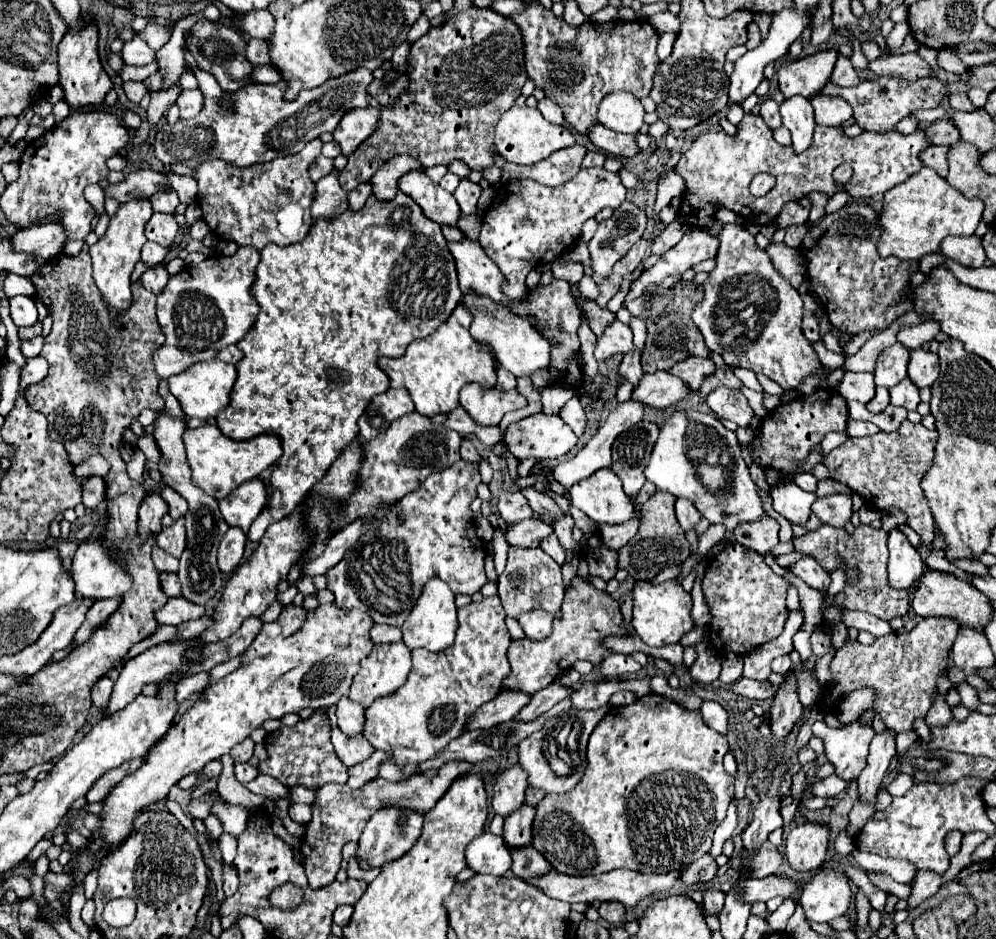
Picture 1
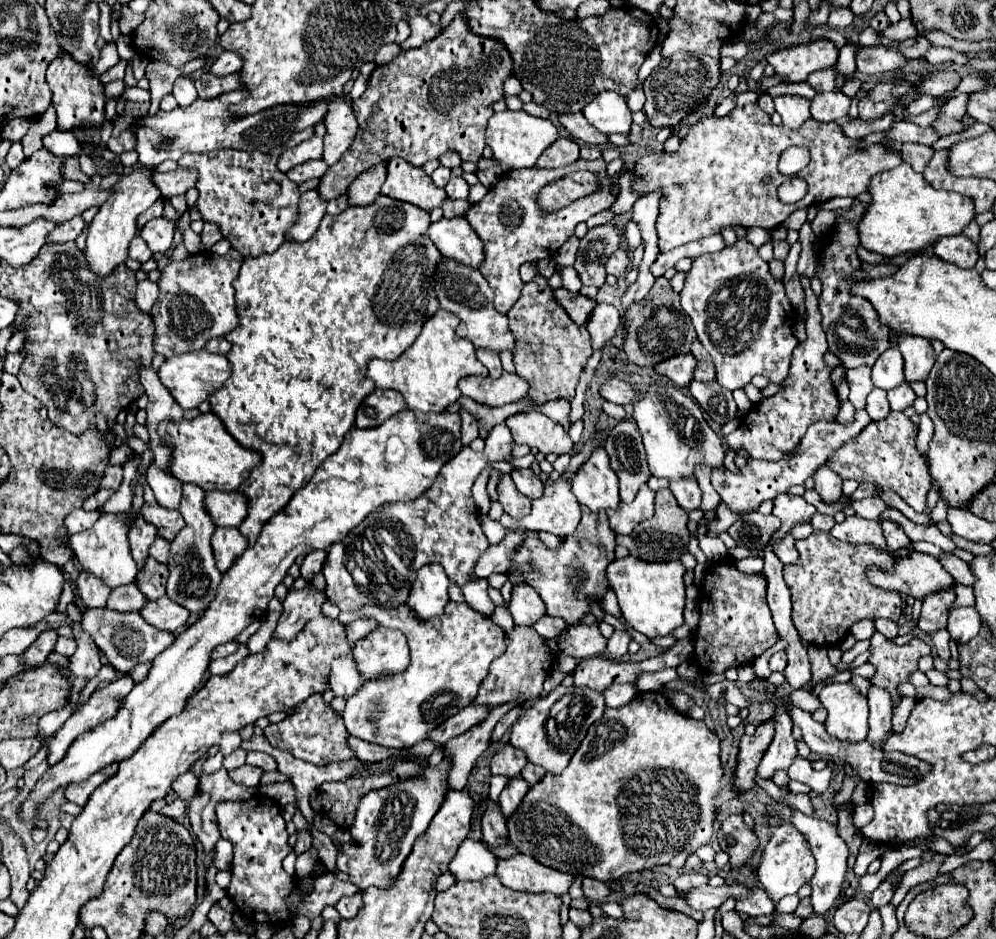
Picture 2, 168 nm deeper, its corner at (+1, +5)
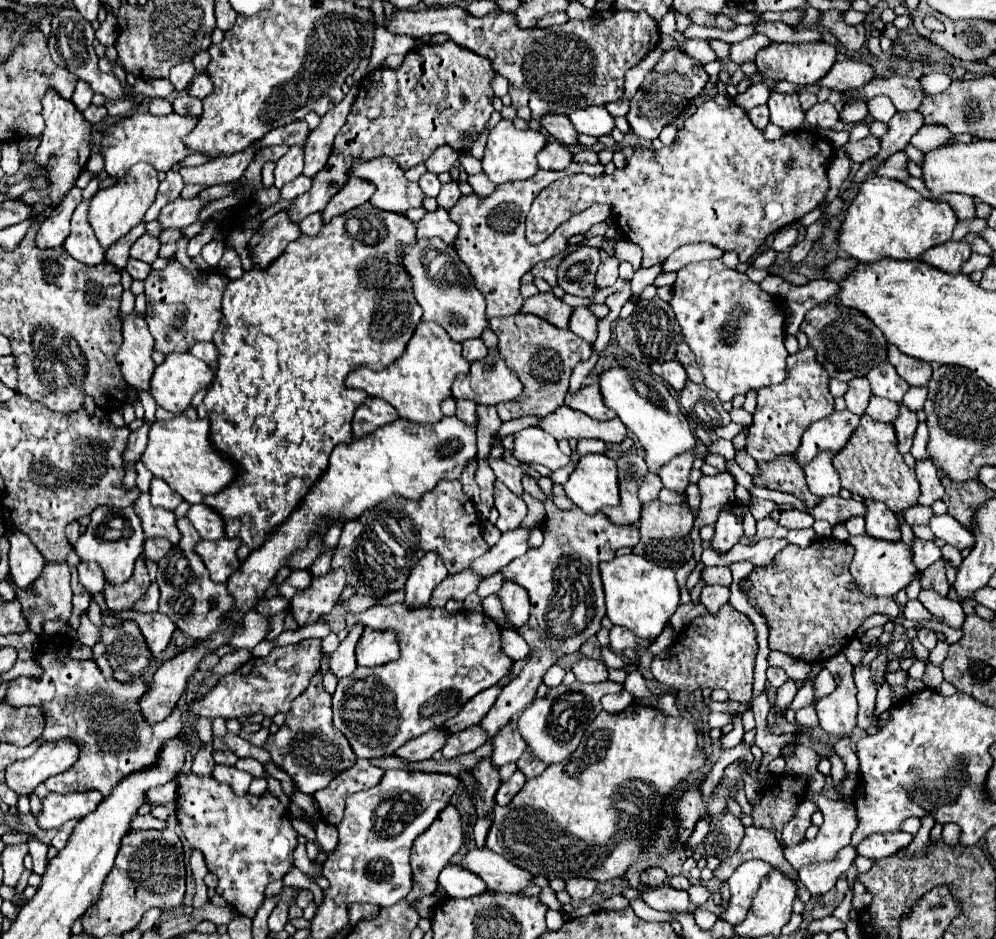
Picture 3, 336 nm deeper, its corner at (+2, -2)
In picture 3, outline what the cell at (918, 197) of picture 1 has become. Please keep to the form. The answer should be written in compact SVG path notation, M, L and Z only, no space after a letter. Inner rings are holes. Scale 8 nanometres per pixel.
M871 174L859 186L857 196L851 200L851 204L845 212L845 220L843 220L841 234L839 234L839 246L851 258L857 258L859 262L871 262L873 264L873 262L879 262L881 258L887 258L887 256L891 256L895 260L913 260L913 258L919 258L929 248L951 240L957 222L959 222L959 218L947 202L941 202L941 200L931 202L931 200L923 198L917 190L909 188L901 180Z

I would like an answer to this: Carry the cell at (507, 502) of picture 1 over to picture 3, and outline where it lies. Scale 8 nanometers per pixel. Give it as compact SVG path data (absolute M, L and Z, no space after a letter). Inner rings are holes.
M495 480L495 506L499 510L497 528L501 532L517 528L527 516L527 504L519 496L513 496L513 492L509 492L499 480Z

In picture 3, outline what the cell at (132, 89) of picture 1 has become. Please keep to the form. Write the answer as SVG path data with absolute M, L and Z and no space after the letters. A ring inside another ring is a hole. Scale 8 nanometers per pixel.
M91 104L91 106L83 112L83 116L85 116L89 122L97 124L97 122L101 122L101 120L107 118L107 108L105 108L105 106L95 106L95 104Z

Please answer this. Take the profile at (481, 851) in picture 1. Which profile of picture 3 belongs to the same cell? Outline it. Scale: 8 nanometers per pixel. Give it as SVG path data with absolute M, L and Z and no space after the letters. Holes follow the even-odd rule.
M447 864L439 874L439 884L445 888L445 892L453 898L469 898L483 894L487 890L487 884L467 868L459 864Z

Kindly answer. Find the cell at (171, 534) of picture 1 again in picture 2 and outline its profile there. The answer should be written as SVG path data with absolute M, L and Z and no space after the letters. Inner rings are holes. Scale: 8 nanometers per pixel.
M144 503L140 507L140 513L148 523L152 523L158 529L158 535L164 537L166 541L172 541L178 535L178 531L184 527L180 511L170 511L160 505Z

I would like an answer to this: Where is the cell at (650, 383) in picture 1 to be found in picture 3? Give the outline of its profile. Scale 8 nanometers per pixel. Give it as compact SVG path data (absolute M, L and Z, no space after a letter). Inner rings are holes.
M597 382L589 384L589 386L583 386L575 394L567 394L565 406L569 406L569 408L573 406L575 410L581 410L587 416L597 418L597 420L617 418L617 414L611 408L607 408L607 404L605 404L605 400L601 396L601 388L599 388Z

